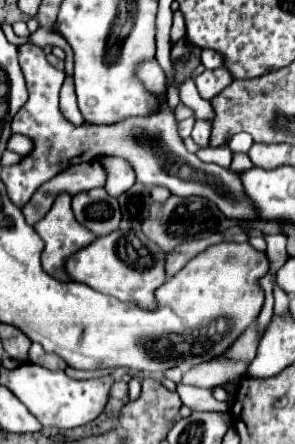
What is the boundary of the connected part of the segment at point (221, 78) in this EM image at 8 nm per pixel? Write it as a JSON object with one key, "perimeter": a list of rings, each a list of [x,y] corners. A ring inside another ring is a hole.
{"perimeter":[[[225,68],[205,70],[203,74],[195,76],[193,80],[195,80],[195,86],[197,86],[201,98],[205,98],[205,100],[211,100],[213,96],[217,96],[223,88],[227,88],[231,84],[229,70],[225,70]]]}

